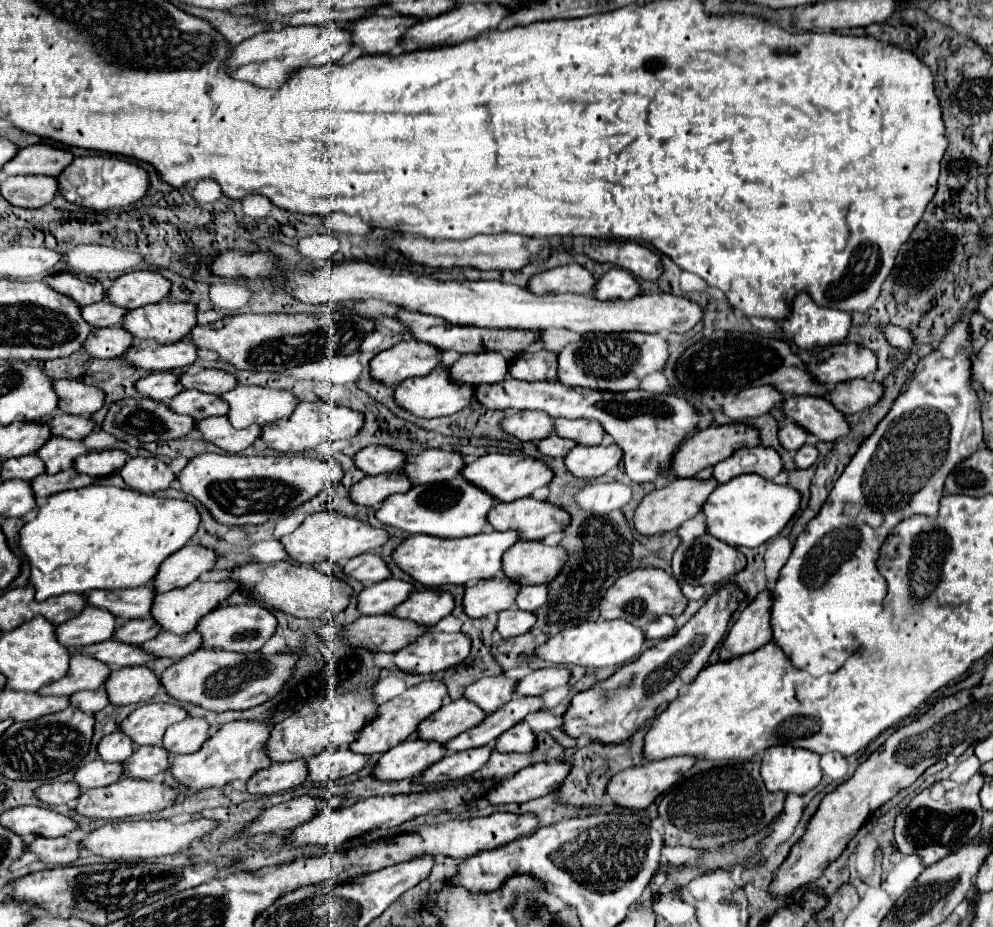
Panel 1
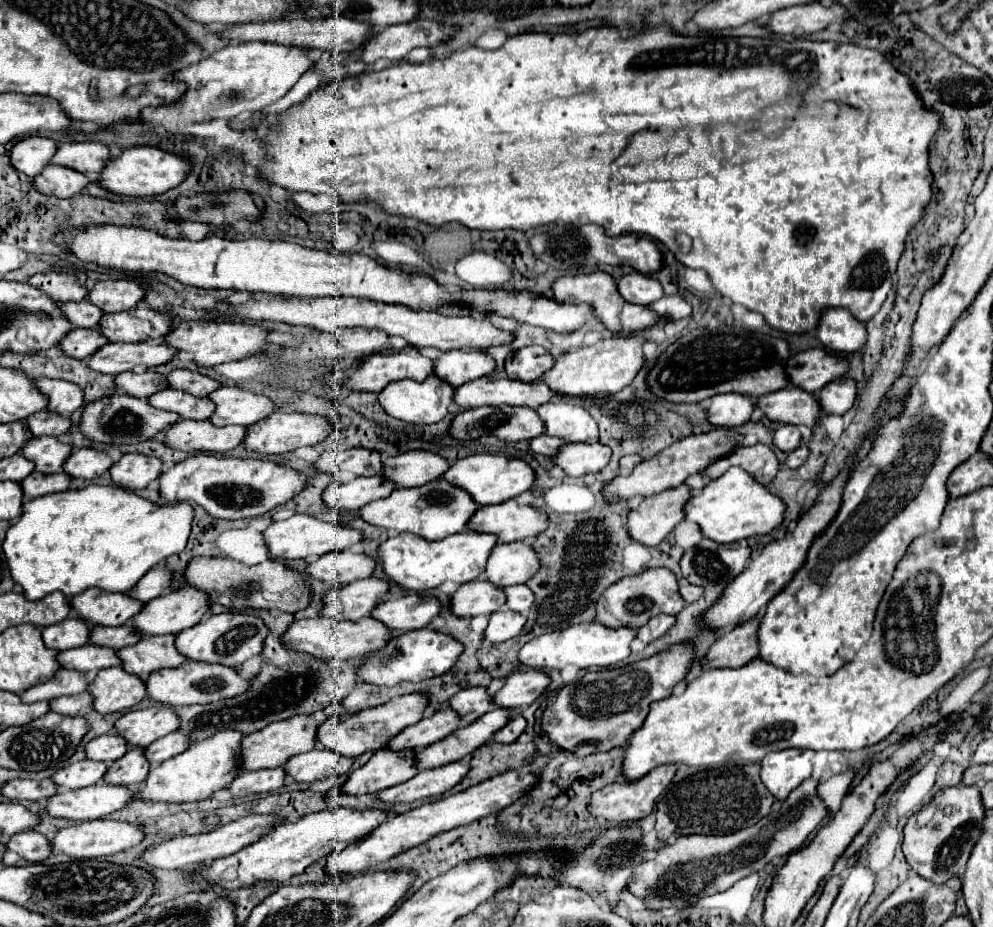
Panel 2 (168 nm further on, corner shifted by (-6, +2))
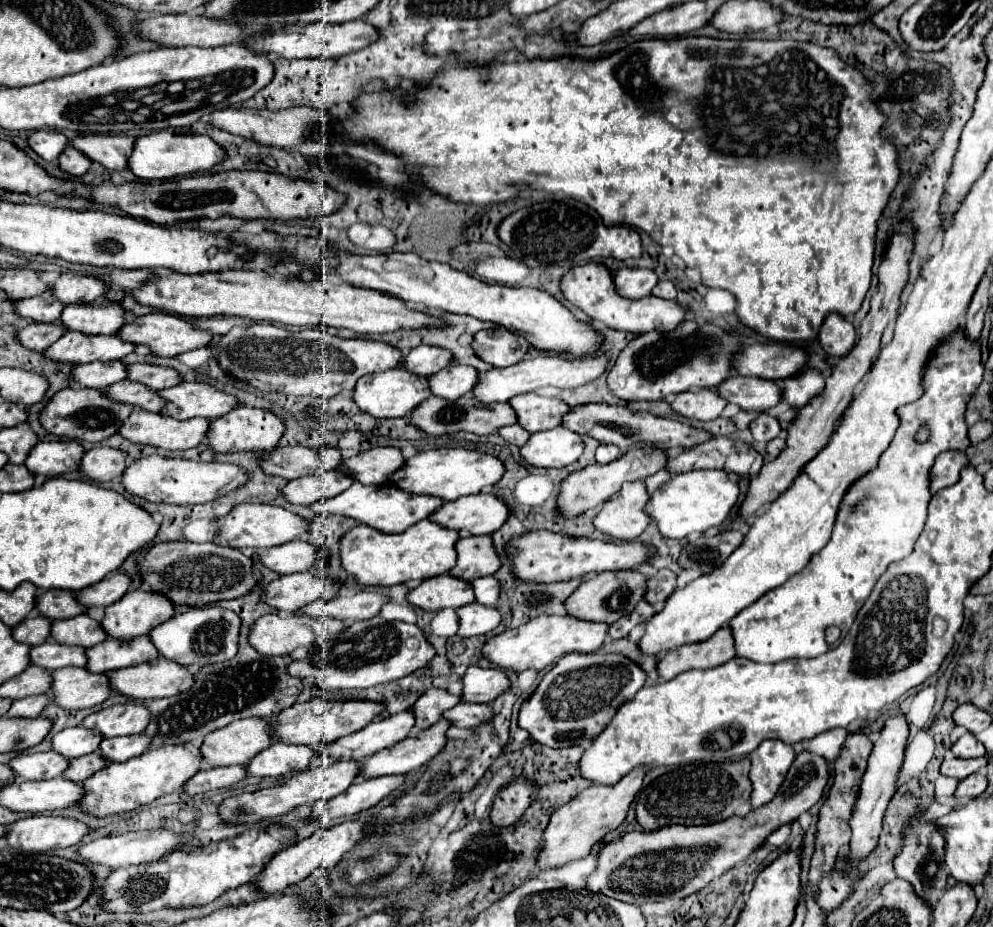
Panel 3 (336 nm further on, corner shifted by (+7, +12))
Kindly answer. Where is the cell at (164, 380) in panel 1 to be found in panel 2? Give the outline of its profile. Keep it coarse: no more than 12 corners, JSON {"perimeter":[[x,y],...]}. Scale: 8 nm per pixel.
{"perimeter":[[155,370],[115,376],[115,394],[149,398],[167,388]]}

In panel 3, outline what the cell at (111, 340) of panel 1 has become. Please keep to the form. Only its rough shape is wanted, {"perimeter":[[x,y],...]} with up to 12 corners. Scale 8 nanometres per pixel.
{"perimeter":[[62,322],[26,324],[16,332],[24,348],[42,352],[66,328]]}

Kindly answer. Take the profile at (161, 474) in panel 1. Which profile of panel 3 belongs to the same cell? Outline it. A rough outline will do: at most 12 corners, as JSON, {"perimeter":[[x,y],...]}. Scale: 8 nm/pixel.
{"perimeter":[[92,448],[78,472],[94,482],[110,482],[126,470],[126,454]]}

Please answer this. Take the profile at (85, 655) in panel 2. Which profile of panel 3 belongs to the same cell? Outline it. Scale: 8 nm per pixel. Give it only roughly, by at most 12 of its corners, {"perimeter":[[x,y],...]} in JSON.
{"perimeter":[[46,640],[30,664],[46,670],[86,666],[84,648]]}

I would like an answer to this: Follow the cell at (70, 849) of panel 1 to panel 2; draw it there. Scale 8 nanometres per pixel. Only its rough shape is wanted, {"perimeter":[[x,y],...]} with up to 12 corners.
{"perimeter":[[33,830],[15,834],[7,846],[27,862],[53,854],[49,838]]}

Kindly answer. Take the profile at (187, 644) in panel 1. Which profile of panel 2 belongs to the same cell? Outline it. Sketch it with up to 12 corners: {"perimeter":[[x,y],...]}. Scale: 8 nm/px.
{"perimeter":[[173,634],[143,636],[119,650],[123,670],[147,678],[187,658]]}

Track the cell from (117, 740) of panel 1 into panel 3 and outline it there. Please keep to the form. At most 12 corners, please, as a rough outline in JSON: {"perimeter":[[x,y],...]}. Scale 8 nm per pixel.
{"perimeter":[[74,726],[52,736],[52,750],[78,758],[98,750],[102,736]]}

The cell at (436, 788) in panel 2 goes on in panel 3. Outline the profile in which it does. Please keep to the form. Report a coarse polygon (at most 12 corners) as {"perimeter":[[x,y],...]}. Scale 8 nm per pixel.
{"perimeter":[[404,776],[352,784],[314,804],[306,822],[330,824],[378,804]]}

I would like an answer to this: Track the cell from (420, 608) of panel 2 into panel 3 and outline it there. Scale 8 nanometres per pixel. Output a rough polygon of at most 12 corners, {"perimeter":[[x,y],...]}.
{"perimeter":[[376,592],[314,600],[296,614],[348,627],[374,618],[388,600]]}

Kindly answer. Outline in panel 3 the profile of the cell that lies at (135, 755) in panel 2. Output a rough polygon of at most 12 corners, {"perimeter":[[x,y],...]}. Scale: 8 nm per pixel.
{"perimeter":[[98,752],[70,760],[62,776],[84,782],[108,762]]}

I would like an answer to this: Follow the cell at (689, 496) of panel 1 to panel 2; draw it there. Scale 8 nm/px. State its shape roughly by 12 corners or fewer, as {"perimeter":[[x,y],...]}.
{"perimeter":[[685,484],[643,498],[629,536],[657,546],[685,518]]}

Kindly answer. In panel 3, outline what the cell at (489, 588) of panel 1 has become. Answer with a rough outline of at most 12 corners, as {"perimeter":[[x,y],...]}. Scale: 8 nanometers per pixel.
{"perimeter":[[450,574],[424,580],[406,594],[424,612],[474,602],[470,582]]}

